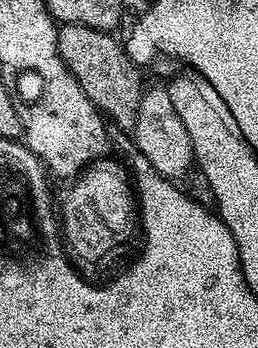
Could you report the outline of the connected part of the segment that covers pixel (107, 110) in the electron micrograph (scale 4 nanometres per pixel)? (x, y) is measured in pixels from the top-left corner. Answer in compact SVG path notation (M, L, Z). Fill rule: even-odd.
M63 24L58 29L58 53L84 94L95 104L107 121L133 129L140 98L144 91L143 74L120 46L117 35L101 32L92 26Z

